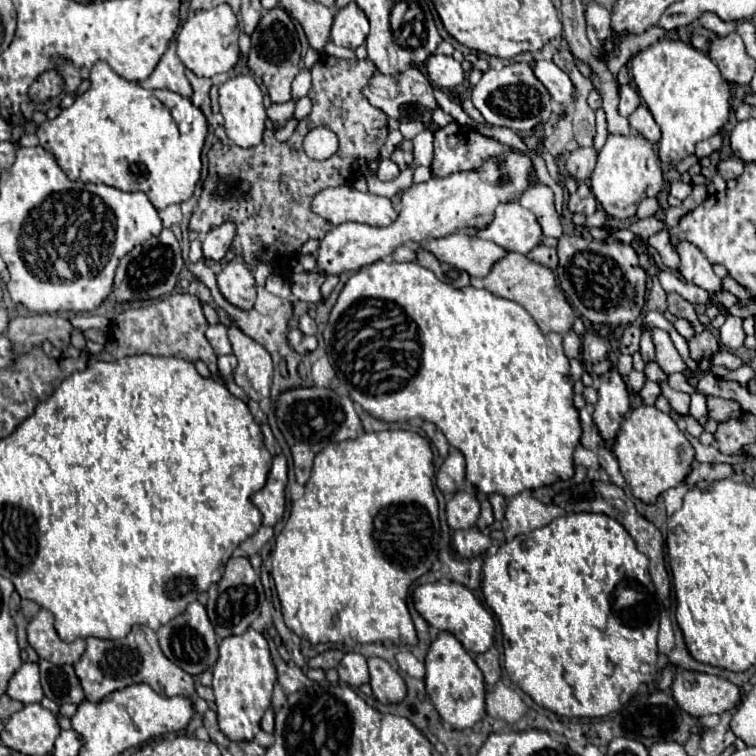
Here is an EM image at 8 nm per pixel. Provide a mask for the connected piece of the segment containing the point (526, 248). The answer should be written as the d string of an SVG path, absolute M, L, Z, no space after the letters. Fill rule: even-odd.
M509 201L499 203L493 221L483 229L475 229L473 235L493 241L507 251L527 255L535 245L541 243L543 231L537 223L537 217L529 209L521 207L515 201Z

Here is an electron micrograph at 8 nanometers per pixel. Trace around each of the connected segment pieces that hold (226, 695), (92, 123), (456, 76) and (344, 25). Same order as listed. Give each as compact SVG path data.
M247 629L243 635L231 635L219 645L219 659L213 667L213 691L219 715L219 727L231 741L251 741L259 731L259 721L271 705L271 691L277 671L265 637Z
M99 61L99 63L93 65L89 79L91 79L91 87L89 87L87 93L79 95L79 97L75 99L75 103L73 103L71 107L63 109L57 119L45 121L45 123L39 125L39 129L37 129L39 145L55 155L59 167L61 167L61 169L67 173L67 177L73 179L73 181L105 183L105 185L117 187L117 189L121 189L121 191L143 191L143 193L149 197L149 201L153 203L153 207L155 207L157 211L165 209L165 207L169 207L169 205L173 205L173 203L183 203L183 201L187 201L187 199L193 195L193 189L195 189L195 183L199 181L199 171L201 171L202 168L202 161L199 159L199 155L201 155L205 137L207 137L207 119L205 119L203 111L199 111L199 107L195 107L195 105L191 103L191 99L181 97L179 93L173 93L173 91L167 91L167 89L157 89L157 91L153 89L153 91L149 91L149 89L143 89L143 87L137 85L137 83L131 83L131 81L119 77L105 61Z
M433 53L433 55L427 59L425 65L427 65L427 73L429 73L431 83L437 85L439 89L455 89L455 87L459 87L459 85L463 83L463 79L465 79L461 65L459 65L453 57Z
M351 1L347 7L339 9L331 27L331 41L341 47L357 49L365 43L369 31L369 21L363 15L363 11L357 7L355 1Z

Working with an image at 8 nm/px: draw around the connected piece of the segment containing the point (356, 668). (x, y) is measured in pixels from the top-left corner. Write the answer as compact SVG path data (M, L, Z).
M345 653L343 661L337 667L341 681L345 681L351 687L361 687L369 683L369 669L367 659L359 653Z

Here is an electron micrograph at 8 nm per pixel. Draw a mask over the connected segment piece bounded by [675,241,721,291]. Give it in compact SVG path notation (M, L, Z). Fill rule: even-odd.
M679 241L679 243L675 243L675 251L681 257L679 273L683 275L685 281L695 283L695 285L699 285L703 289L709 289L709 291L719 291L721 289L721 279L713 273L711 263L693 243Z

